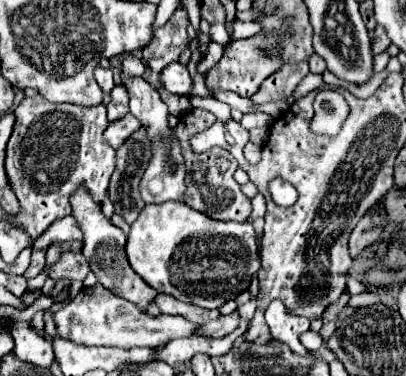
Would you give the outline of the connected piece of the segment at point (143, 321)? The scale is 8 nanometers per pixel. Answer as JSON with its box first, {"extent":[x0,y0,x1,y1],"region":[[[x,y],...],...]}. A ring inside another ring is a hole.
{"extent":[54,283,196,347],"region":[[[100,283],[94,287],[84,287],[76,297],[64,301],[62,309],[54,313],[56,331],[62,339],[70,339],[76,345],[88,347],[158,347],[178,337],[190,337],[196,331],[196,325],[184,321],[182,317],[160,315],[150,317],[148,313],[140,313],[132,303],[108,293]]]}

